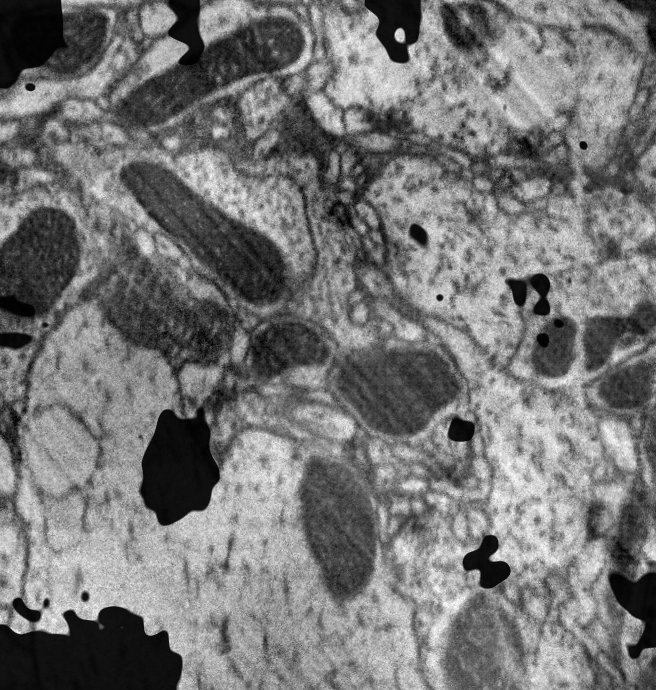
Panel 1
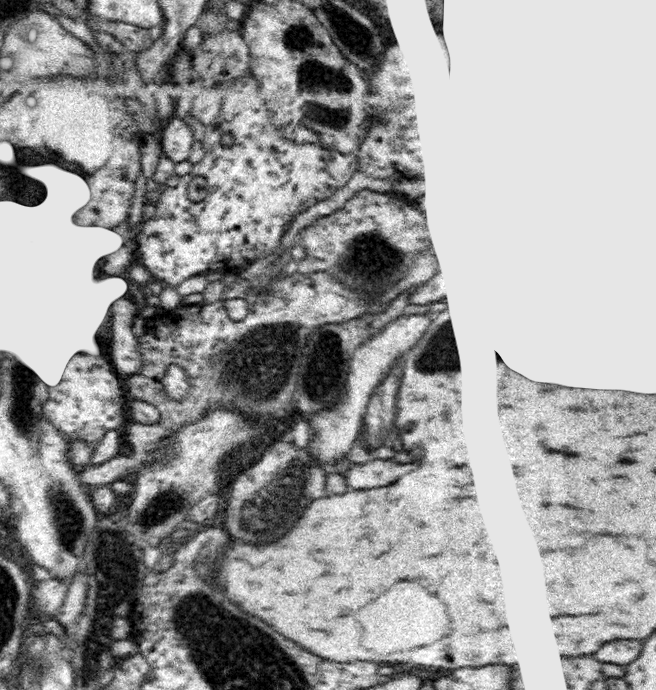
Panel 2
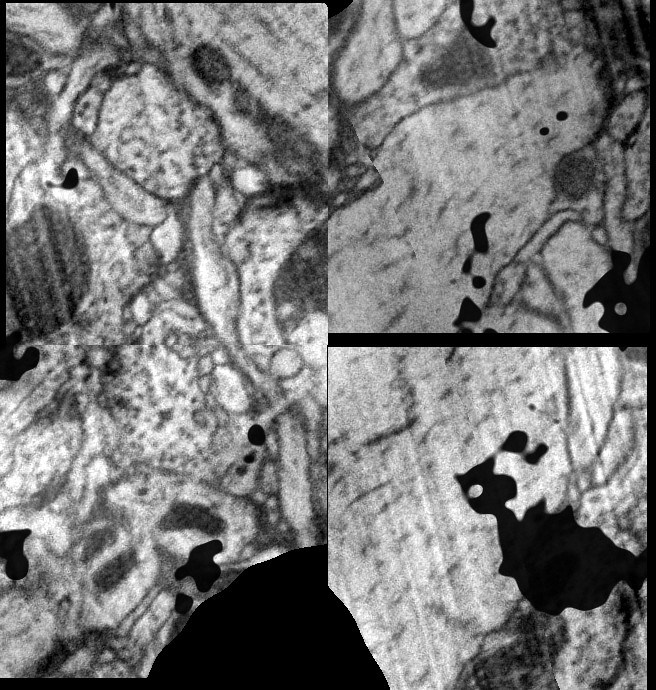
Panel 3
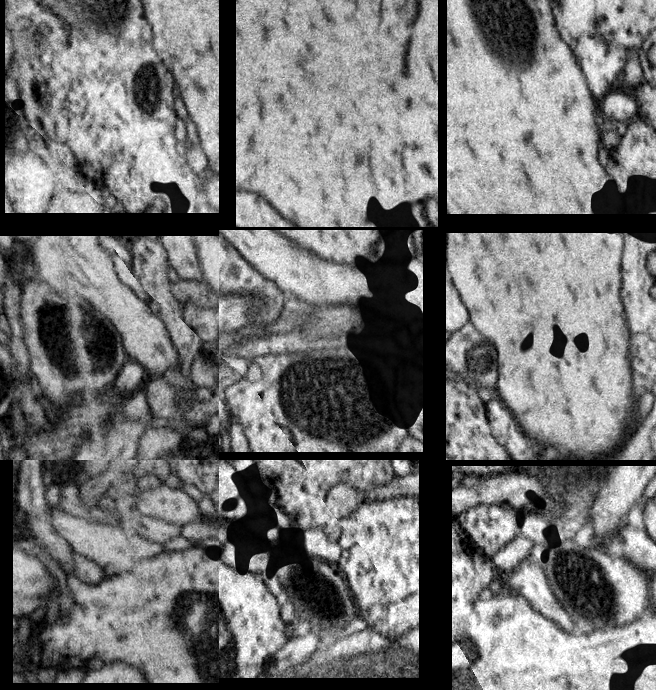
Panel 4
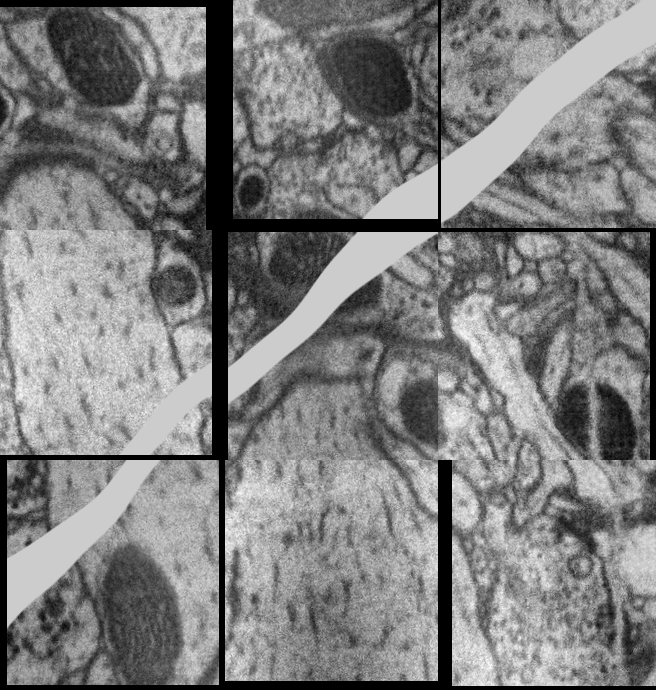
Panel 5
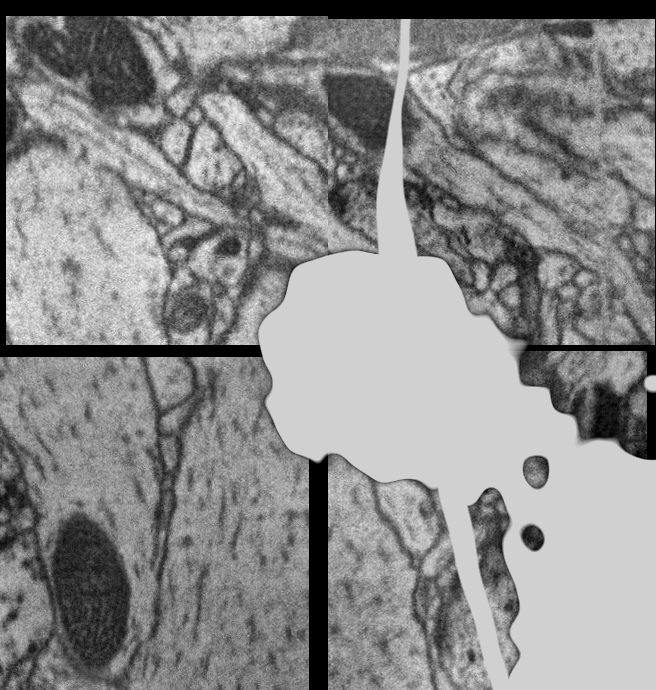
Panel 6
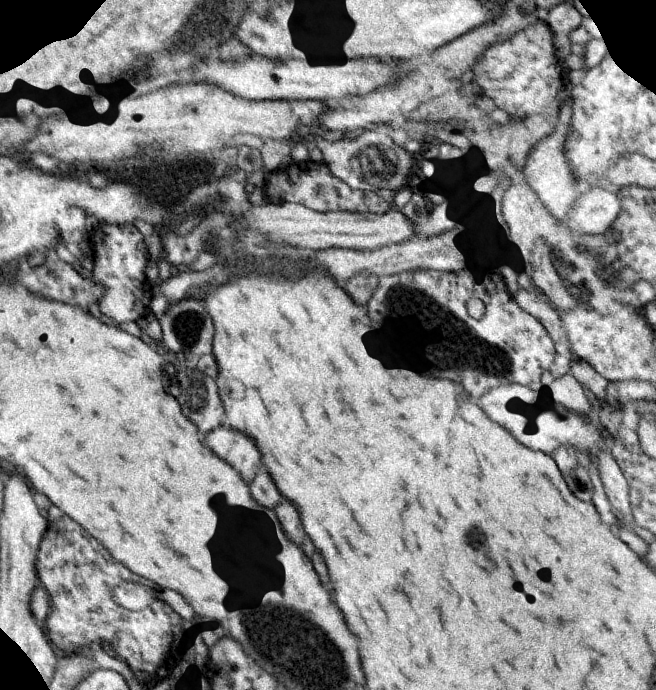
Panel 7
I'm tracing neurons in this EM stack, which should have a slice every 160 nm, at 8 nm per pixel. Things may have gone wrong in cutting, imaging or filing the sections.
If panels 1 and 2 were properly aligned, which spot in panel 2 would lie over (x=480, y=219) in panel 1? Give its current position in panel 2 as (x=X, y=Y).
(x=194, y=191)

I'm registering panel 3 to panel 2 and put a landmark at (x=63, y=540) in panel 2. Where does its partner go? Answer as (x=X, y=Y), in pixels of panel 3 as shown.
(x=51, y=28)

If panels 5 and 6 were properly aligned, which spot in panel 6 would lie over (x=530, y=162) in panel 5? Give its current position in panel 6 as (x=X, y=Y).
(x=544, y=175)

